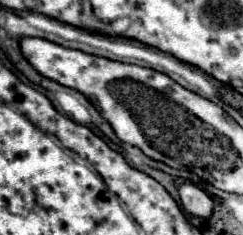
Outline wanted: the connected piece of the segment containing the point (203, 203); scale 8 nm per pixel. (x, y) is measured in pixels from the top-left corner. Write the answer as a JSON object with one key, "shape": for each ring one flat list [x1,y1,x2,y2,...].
{"shape":[[184,183,178,189,178,193,180,193,180,201,182,201,184,211,188,211,190,215,200,217,200,219,210,219,212,217,214,199,204,189,200,189,194,183]]}

